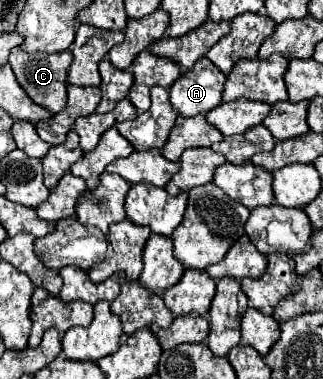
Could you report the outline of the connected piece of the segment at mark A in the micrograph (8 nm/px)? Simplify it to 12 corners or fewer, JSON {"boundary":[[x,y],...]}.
{"boundary":[[199,59],[169,89],[181,117],[221,103],[225,75]]}

